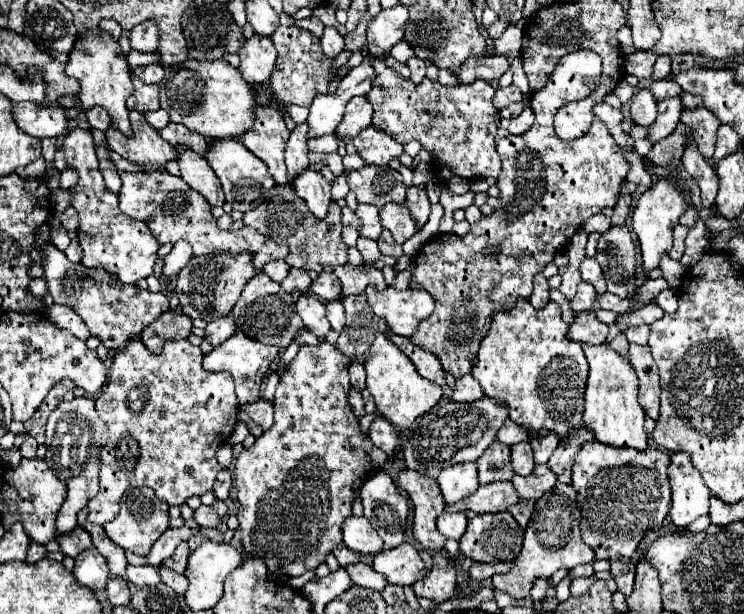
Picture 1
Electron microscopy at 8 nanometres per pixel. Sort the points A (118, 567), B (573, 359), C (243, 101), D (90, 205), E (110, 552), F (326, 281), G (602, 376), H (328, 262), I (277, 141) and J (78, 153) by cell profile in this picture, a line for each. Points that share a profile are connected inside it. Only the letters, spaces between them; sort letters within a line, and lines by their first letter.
A E
B
C
D J
F
G
H
I

